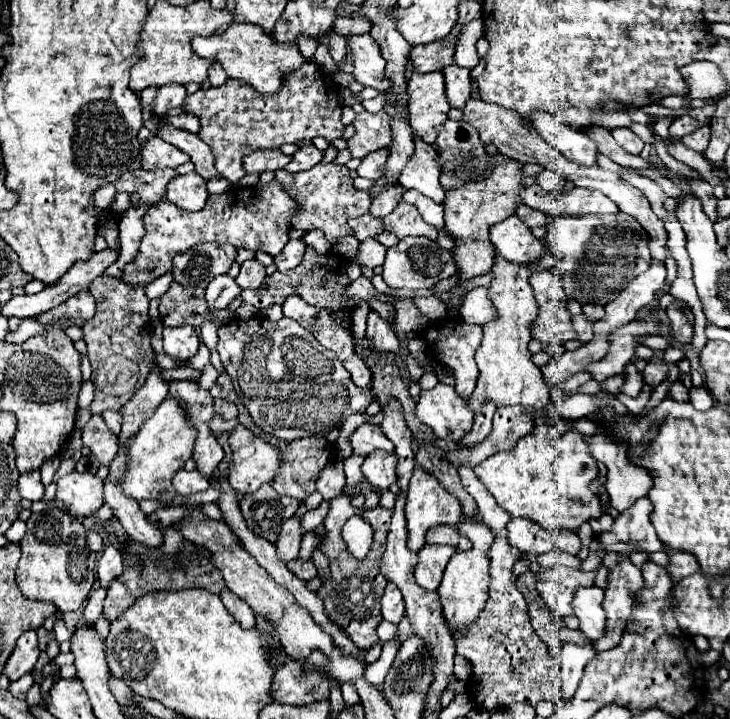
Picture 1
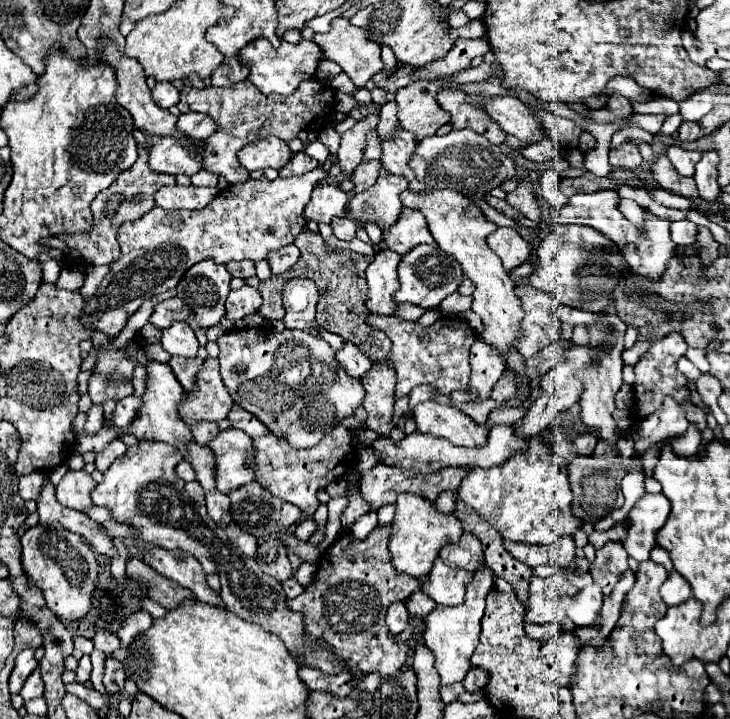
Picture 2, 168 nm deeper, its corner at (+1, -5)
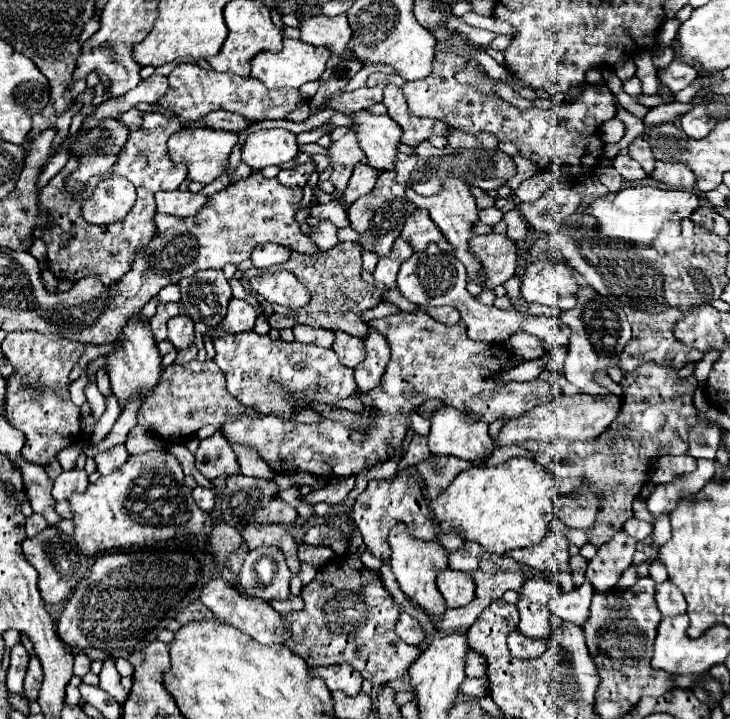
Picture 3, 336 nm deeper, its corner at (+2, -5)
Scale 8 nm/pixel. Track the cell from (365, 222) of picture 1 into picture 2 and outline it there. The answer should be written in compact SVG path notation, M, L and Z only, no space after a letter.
M337 217L337 219L333 219L331 227L333 227L333 233L337 239L351 241L351 239L355 239L357 231L361 229L361 223L357 223L353 217Z

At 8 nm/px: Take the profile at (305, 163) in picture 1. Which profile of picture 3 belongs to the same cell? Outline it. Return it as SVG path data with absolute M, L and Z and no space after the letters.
M310 161L310 163L304 163L304 165L298 165L298 167L292 167L292 169L282 169L278 173L278 181L282 185L288 185L288 187L306 187L308 183L308 177L316 171L316 165Z

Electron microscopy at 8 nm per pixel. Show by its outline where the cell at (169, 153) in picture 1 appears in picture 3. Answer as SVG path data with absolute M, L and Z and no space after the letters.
M186 127L184 131L180 131L180 135L172 135L172 139L168 141L168 151L176 163L184 161L188 165L188 179L200 181L206 185L206 183L212 183L214 179L218 179L226 171L230 153L236 145L238 145L236 133L214 131L214 129L206 129L206 127L196 127L196 129Z

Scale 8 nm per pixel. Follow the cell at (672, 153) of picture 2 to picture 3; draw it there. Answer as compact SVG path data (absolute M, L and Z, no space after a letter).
M656 161L654 171L650 175L656 183L668 187L668 189L694 189L694 175L688 171L688 167L680 167L680 163L660 163Z

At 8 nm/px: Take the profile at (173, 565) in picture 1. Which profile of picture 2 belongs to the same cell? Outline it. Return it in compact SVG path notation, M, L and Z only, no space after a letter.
M101 627L101 629L97 629L95 635L93 635L93 643L95 643L95 647L101 649L107 657L111 657L111 653L119 647L119 637L117 637L111 629Z

